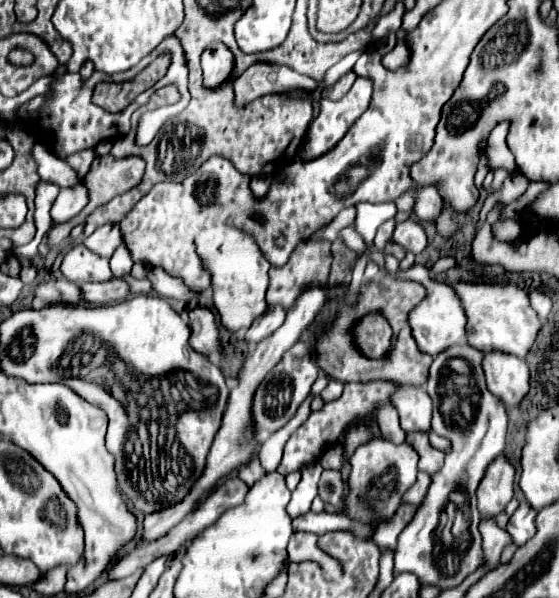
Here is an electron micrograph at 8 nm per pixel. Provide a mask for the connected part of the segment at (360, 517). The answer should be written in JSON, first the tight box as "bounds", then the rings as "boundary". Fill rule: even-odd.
{"bounds":[345,437,417,523],"boundary":[[[383,437],[361,445],[351,457],[351,493],[345,501],[345,515],[361,523],[377,523],[381,517],[389,517],[399,505],[403,493],[415,483],[417,475],[417,451],[409,443],[395,445]]]}

